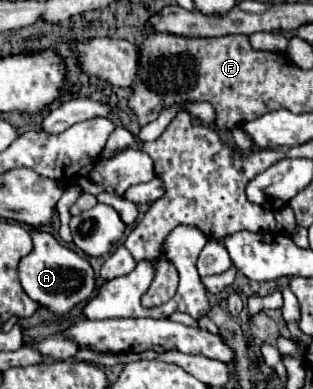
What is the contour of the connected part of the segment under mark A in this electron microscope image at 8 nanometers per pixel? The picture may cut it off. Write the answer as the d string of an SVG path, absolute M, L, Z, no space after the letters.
M32 229L32 241L34 241L34 251L26 255L18 267L20 283L26 295L56 317L64 317L76 305L90 301L90 297L96 293L96 273L92 265L84 257L68 249L66 245L58 243L46 231Z

